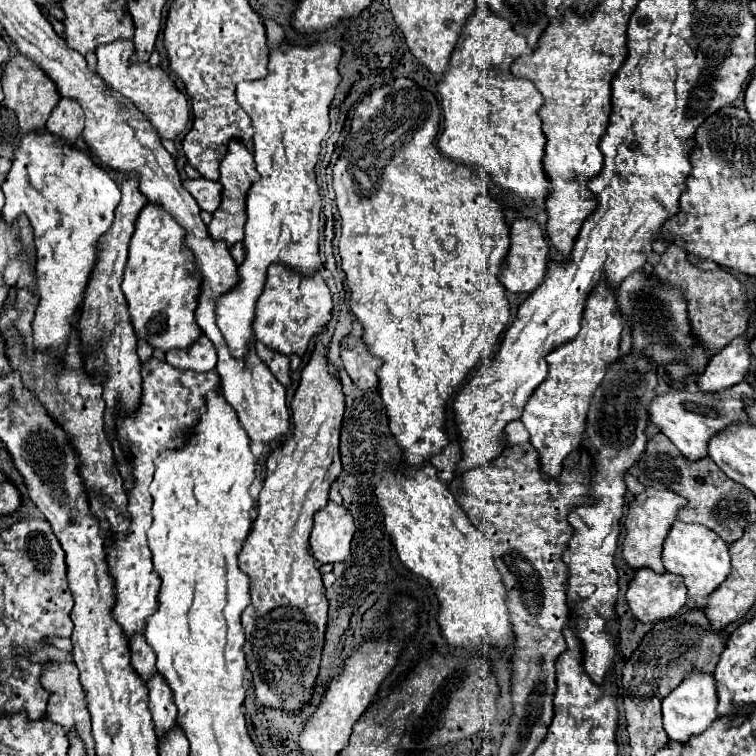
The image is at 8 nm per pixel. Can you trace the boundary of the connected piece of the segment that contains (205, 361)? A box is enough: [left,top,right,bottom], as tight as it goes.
[167,334,217,372]

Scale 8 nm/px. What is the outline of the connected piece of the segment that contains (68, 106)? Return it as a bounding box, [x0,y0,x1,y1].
[47,98,85,146]

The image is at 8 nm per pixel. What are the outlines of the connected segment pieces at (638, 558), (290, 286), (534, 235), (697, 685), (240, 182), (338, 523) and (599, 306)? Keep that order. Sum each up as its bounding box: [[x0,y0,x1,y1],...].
[[623,488,687,572],[255,264,331,356],[499,218,549,294],[661,670,717,742],[207,142,259,248],[311,502,355,564],[521,288,623,478]]

